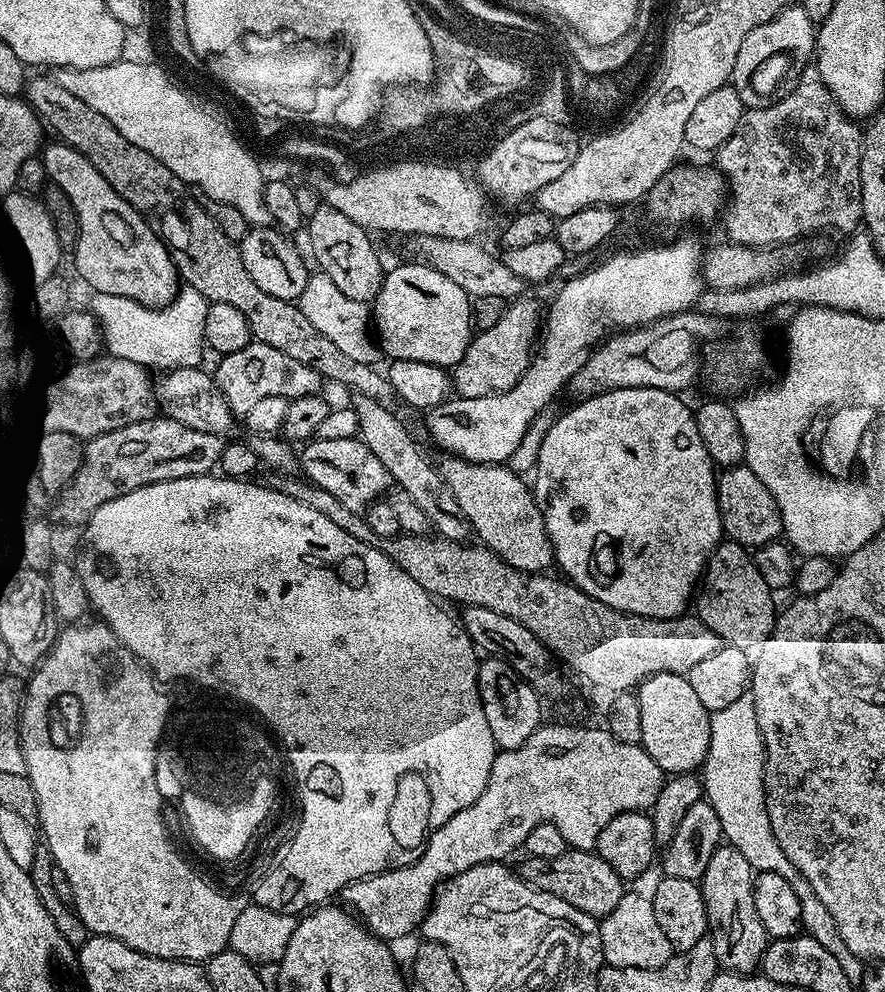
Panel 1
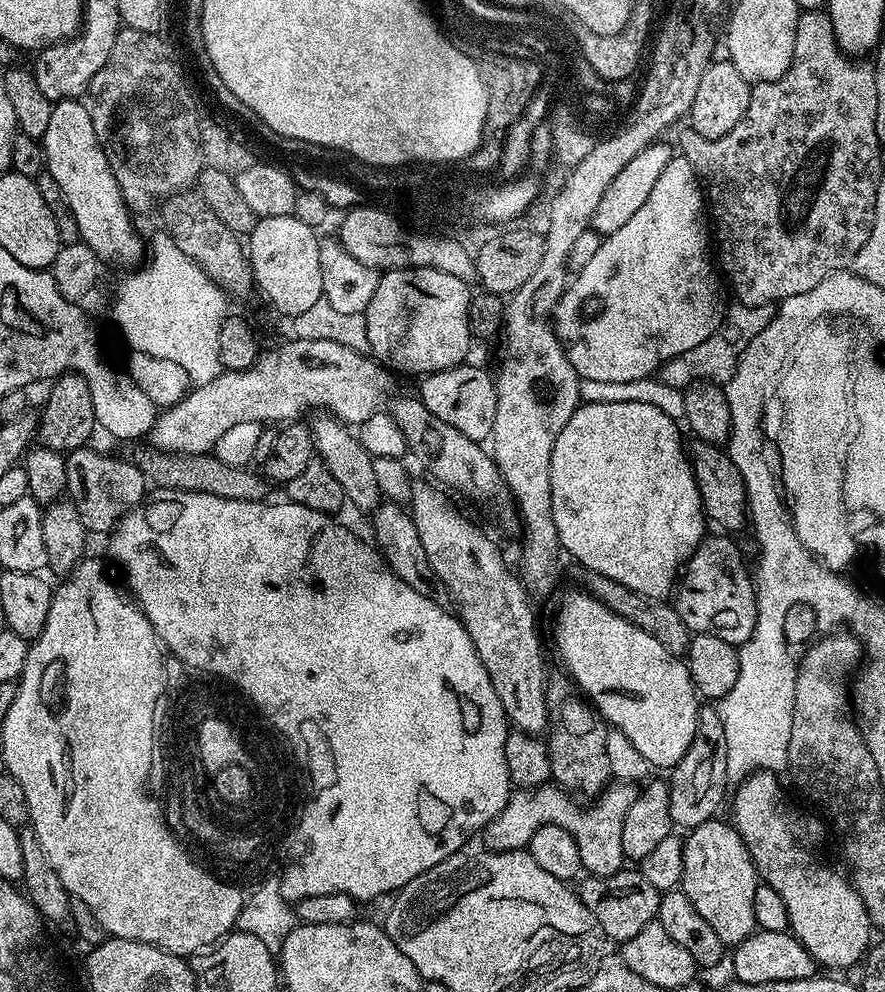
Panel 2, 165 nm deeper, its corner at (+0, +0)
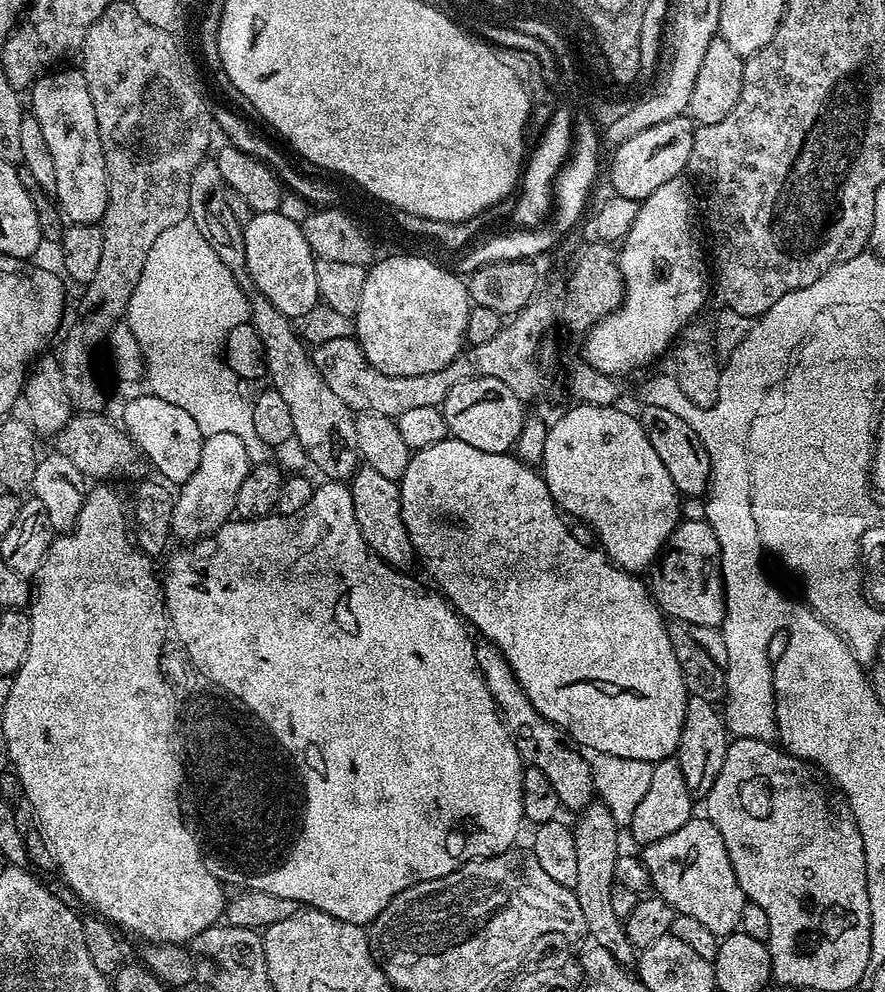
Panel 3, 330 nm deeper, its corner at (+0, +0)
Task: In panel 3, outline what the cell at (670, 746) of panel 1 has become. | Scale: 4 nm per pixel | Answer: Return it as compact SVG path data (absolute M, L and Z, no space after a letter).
M449 438L413 451L406 466L406 474L402 474L398 483L402 502L402 522L406 526L406 534L410 538L418 564L428 571L429 578L440 587L437 588L439 595L443 596L473 629L476 627L484 635L481 637L485 641L495 644L496 649L504 655L526 698L530 698L534 710L538 710L542 718L556 725L581 749L592 748L593 753L601 752L614 754L618 758L638 758L653 762L667 760L675 753L682 738L682 722L686 718L689 694L684 685L682 670L678 666L678 658L674 658L674 650L670 646L669 625L652 599L645 581L644 584L640 581L639 575L625 572L612 563L603 551L595 547L587 548L582 541L576 540L574 533L568 532L567 526L560 521L562 513L556 507L543 475L535 467L524 464L514 454L490 454L477 450L475 446L466 446L466 442L461 440Z

